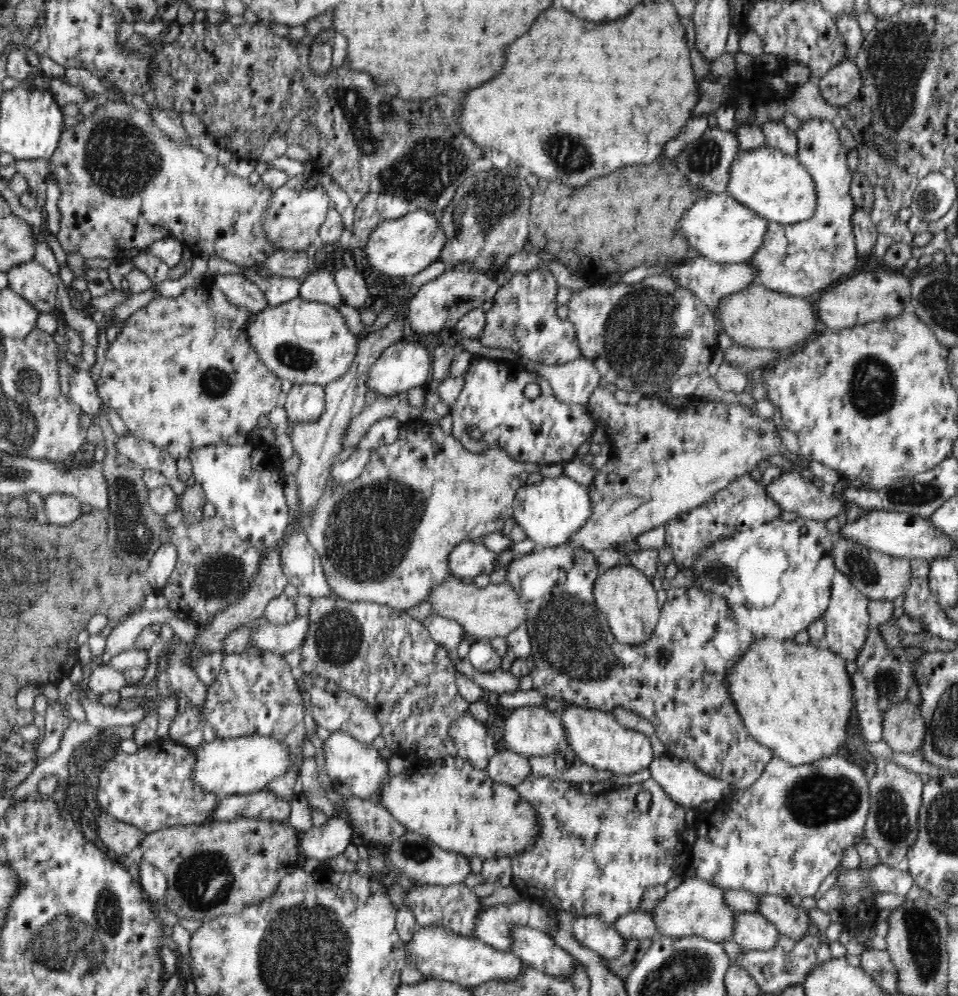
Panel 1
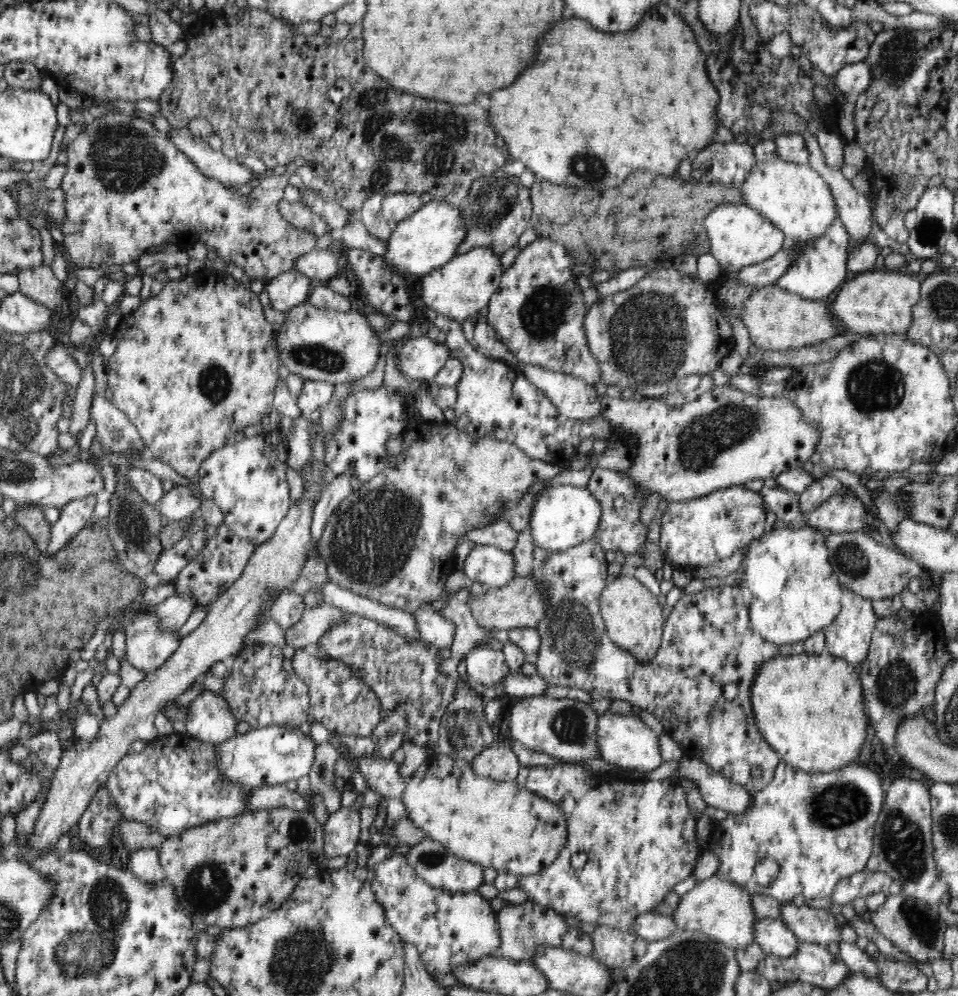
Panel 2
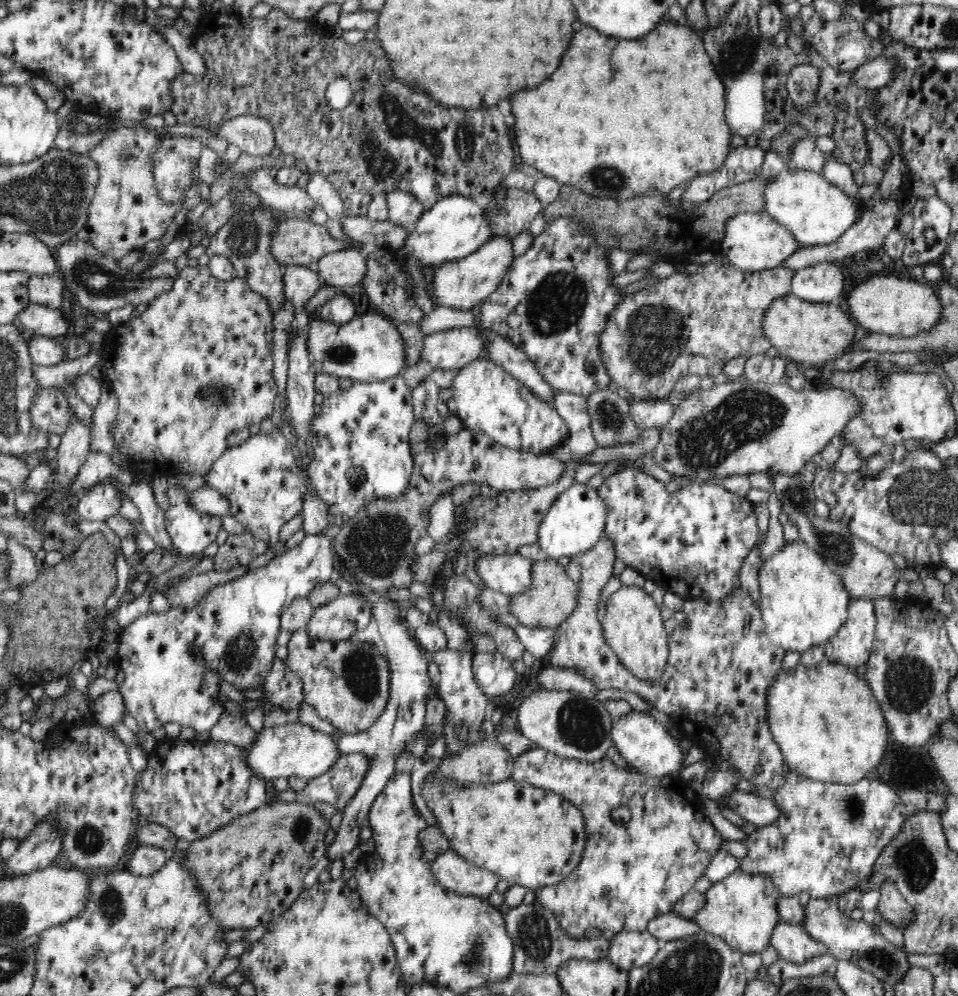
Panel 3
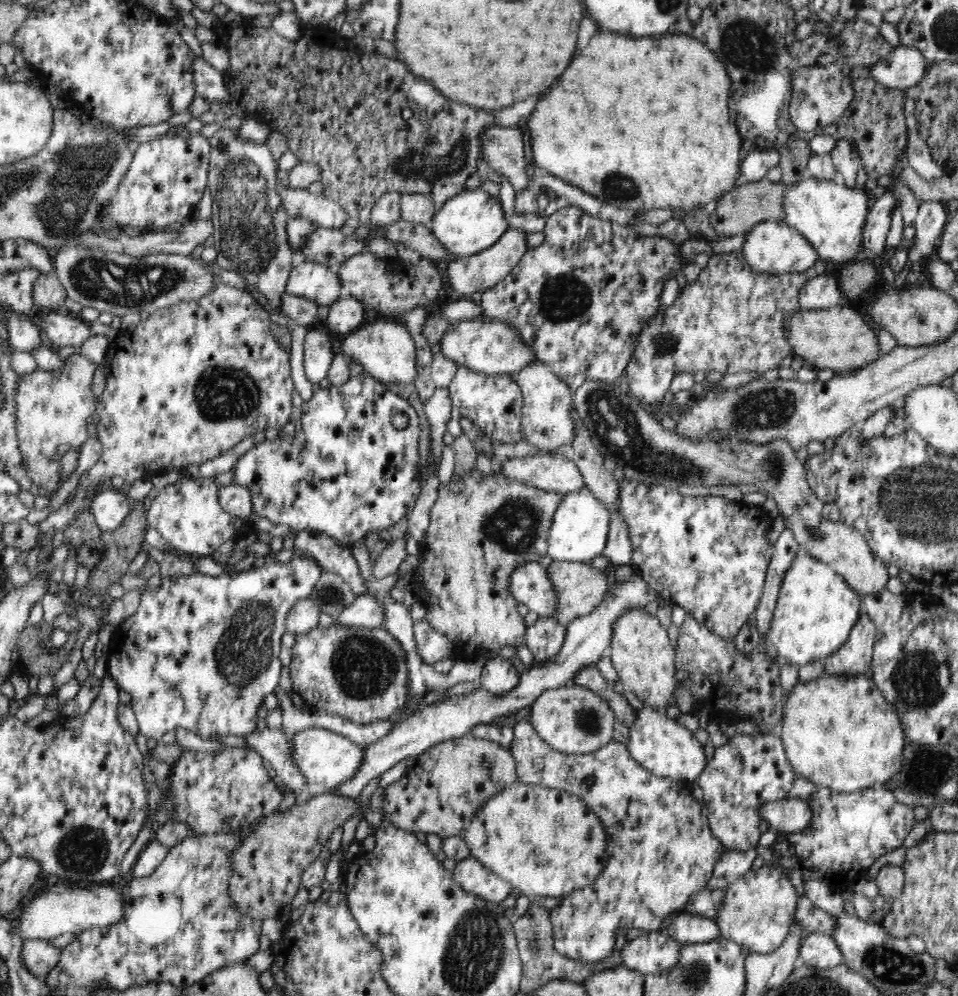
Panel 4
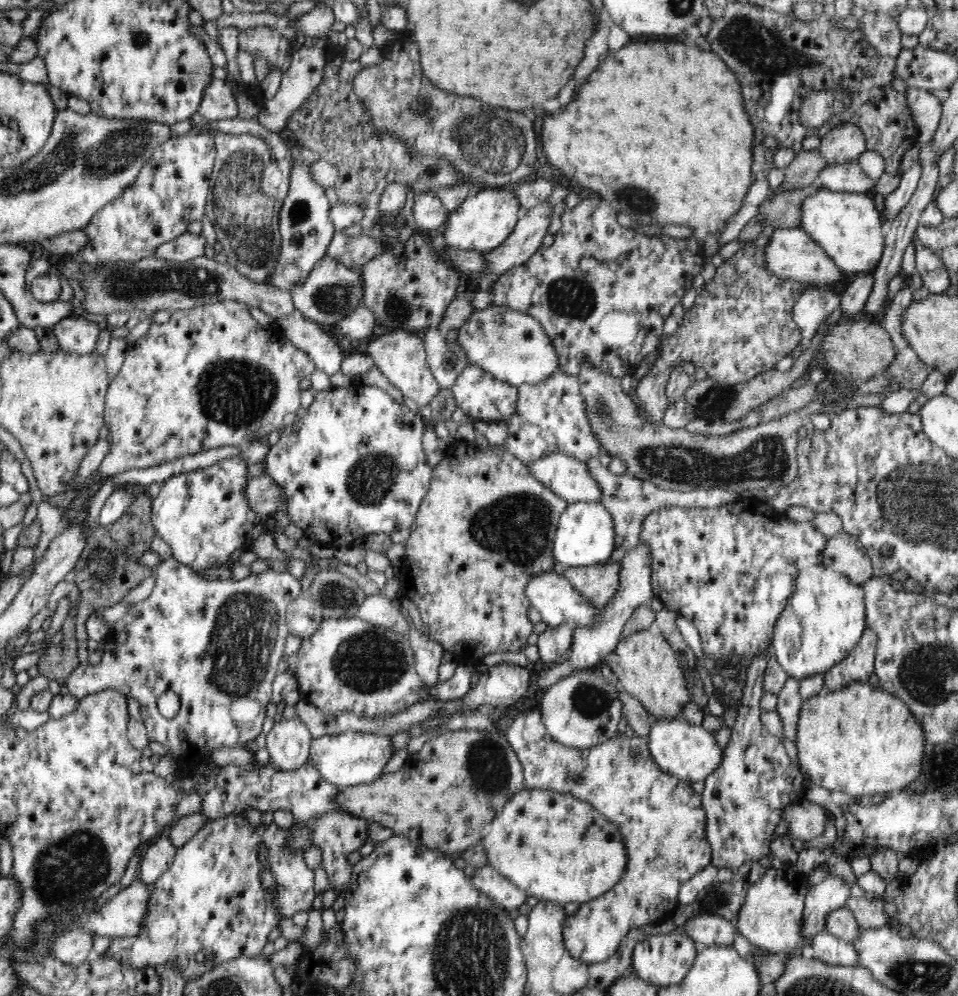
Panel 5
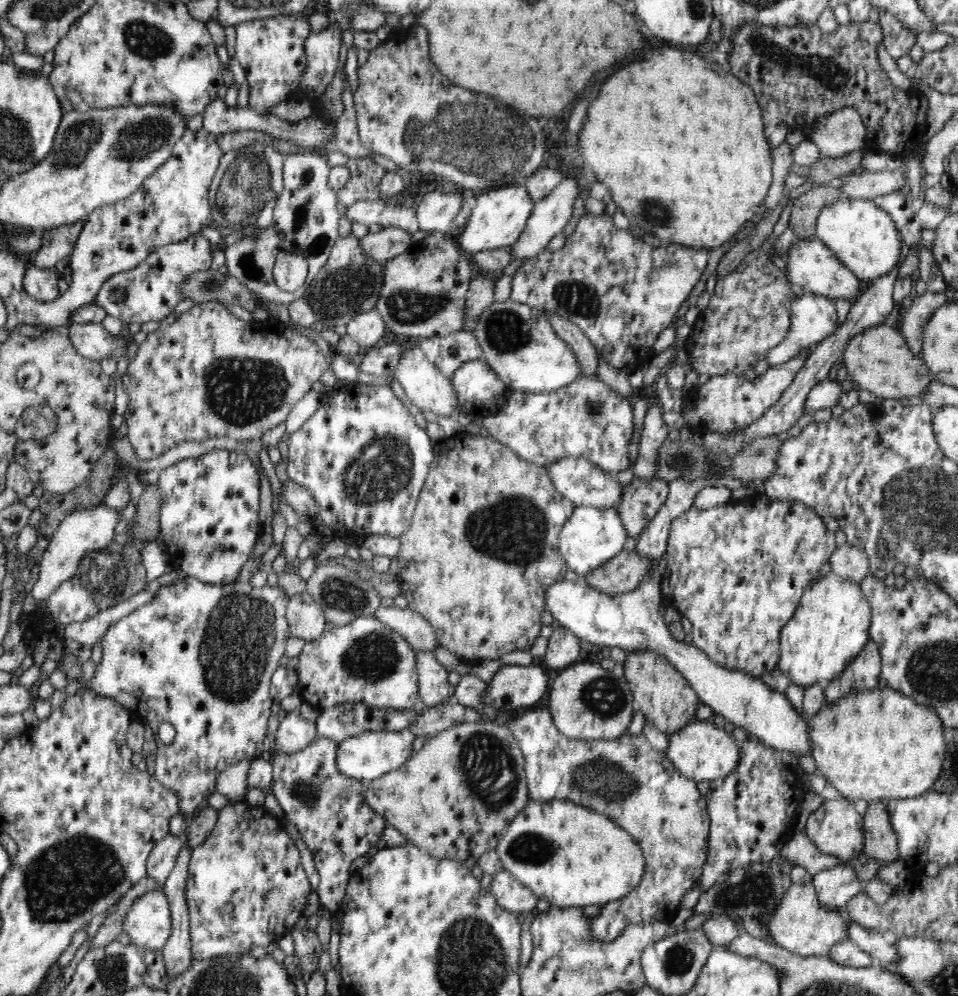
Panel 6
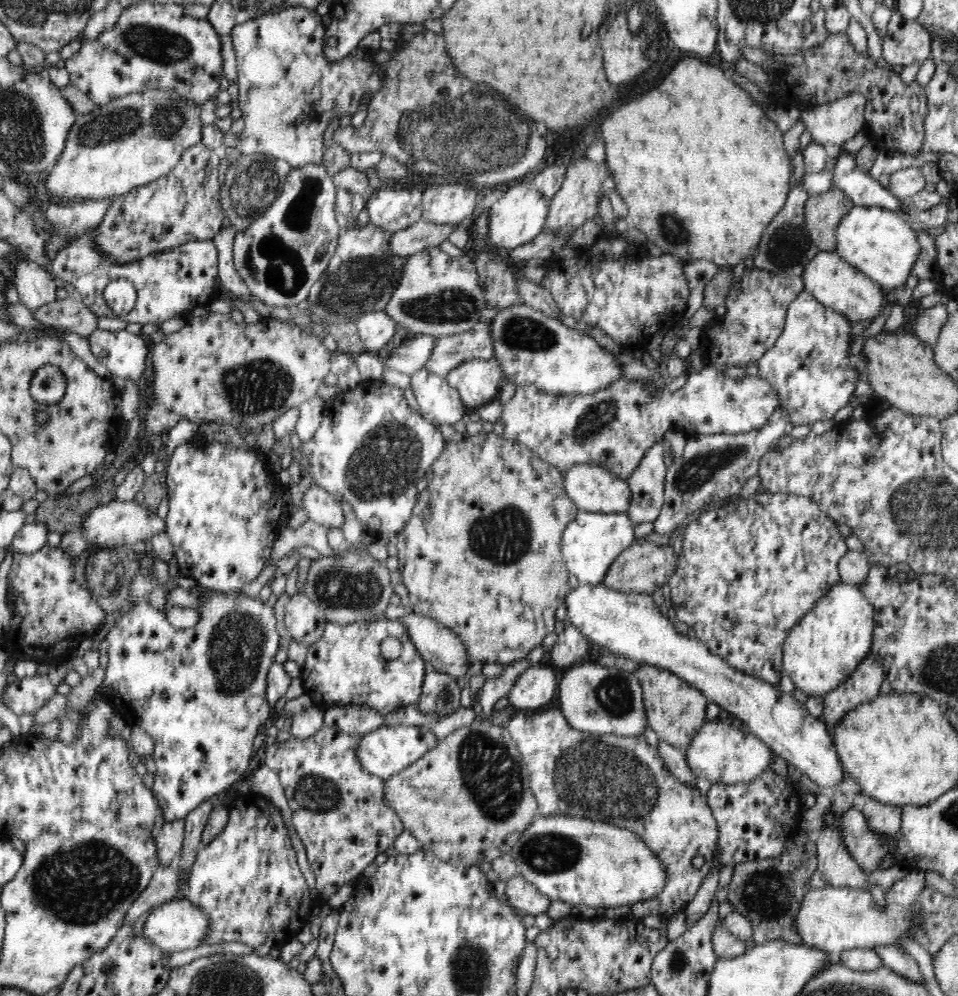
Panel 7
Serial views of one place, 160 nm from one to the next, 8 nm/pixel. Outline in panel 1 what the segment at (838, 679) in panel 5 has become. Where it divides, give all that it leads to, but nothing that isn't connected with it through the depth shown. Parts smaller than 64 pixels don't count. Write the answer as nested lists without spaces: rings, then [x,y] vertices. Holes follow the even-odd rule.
[[[835,570],[831,581],[830,602],[822,618],[825,622],[823,645],[840,655],[845,663],[857,661],[858,652],[862,650],[869,633],[869,627],[872,625],[867,609],[869,601],[864,595],[860,594],[860,591],[852,584],[845,573]]]

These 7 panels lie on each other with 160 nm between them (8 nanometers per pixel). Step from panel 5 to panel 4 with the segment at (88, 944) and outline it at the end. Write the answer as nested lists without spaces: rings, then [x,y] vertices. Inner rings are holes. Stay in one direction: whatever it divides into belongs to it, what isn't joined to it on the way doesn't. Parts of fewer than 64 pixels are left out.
[[[26,939],[22,947],[24,965],[42,980],[45,974],[54,968],[58,954],[59,948],[56,948],[49,939]]]

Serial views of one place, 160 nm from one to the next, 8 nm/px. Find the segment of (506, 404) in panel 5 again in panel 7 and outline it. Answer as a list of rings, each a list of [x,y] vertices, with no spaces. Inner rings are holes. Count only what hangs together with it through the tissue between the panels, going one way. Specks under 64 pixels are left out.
[[[494,358],[490,360],[470,359],[461,362],[445,376],[445,380],[459,393],[463,404],[467,407],[483,407],[496,400],[499,397],[502,384],[504,384],[502,370]]]

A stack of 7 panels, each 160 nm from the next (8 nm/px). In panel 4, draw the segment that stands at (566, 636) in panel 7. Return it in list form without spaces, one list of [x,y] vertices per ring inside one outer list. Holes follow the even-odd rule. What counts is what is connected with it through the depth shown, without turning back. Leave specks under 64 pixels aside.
[[[541,618],[526,628],[524,642],[534,655],[536,663],[545,663],[560,652],[566,631],[567,627],[554,622],[554,619]]]

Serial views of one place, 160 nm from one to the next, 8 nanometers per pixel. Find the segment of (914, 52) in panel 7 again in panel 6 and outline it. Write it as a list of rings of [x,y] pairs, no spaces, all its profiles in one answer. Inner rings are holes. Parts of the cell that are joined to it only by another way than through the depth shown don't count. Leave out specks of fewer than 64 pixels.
[[[886,12],[879,16],[879,26],[882,29],[882,44],[888,55],[896,60],[910,53],[917,44],[917,33],[909,29],[896,15]]]

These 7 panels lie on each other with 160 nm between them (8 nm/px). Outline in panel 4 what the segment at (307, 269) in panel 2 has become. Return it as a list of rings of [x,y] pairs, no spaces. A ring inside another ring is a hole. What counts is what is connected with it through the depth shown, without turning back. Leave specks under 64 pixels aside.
[[[365,251],[347,257],[336,269],[339,286],[345,295],[357,298],[388,318],[400,318],[404,312],[410,312],[416,307],[430,307],[438,300],[444,286],[440,270],[434,266],[432,259],[426,257],[420,257],[416,262],[405,263],[401,272],[392,274],[386,269],[385,260]]]

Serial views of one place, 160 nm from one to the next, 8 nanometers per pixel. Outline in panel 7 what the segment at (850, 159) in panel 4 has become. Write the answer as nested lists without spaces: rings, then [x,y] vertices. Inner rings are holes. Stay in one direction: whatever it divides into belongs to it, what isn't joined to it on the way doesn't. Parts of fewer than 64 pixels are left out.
[[[852,93],[832,103],[801,111],[801,120],[814,142],[841,146],[858,131],[867,127],[865,120],[866,99]]]

